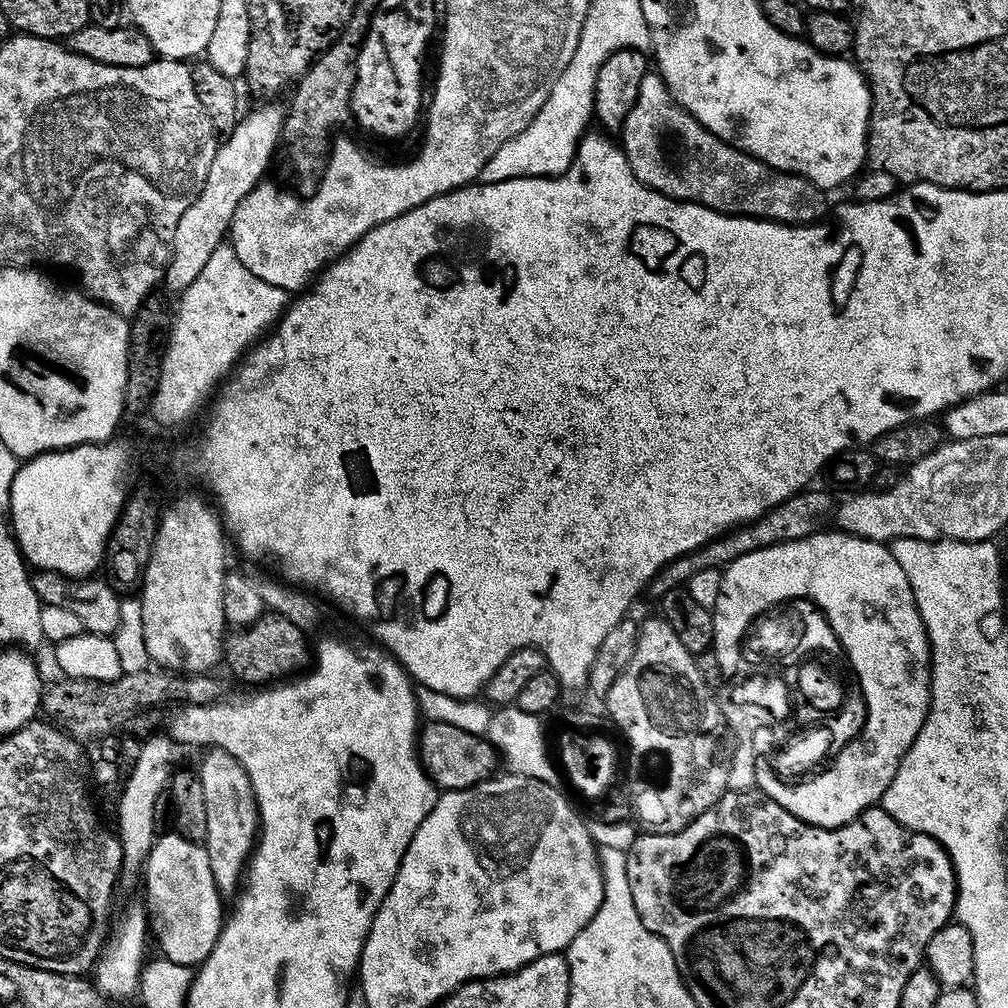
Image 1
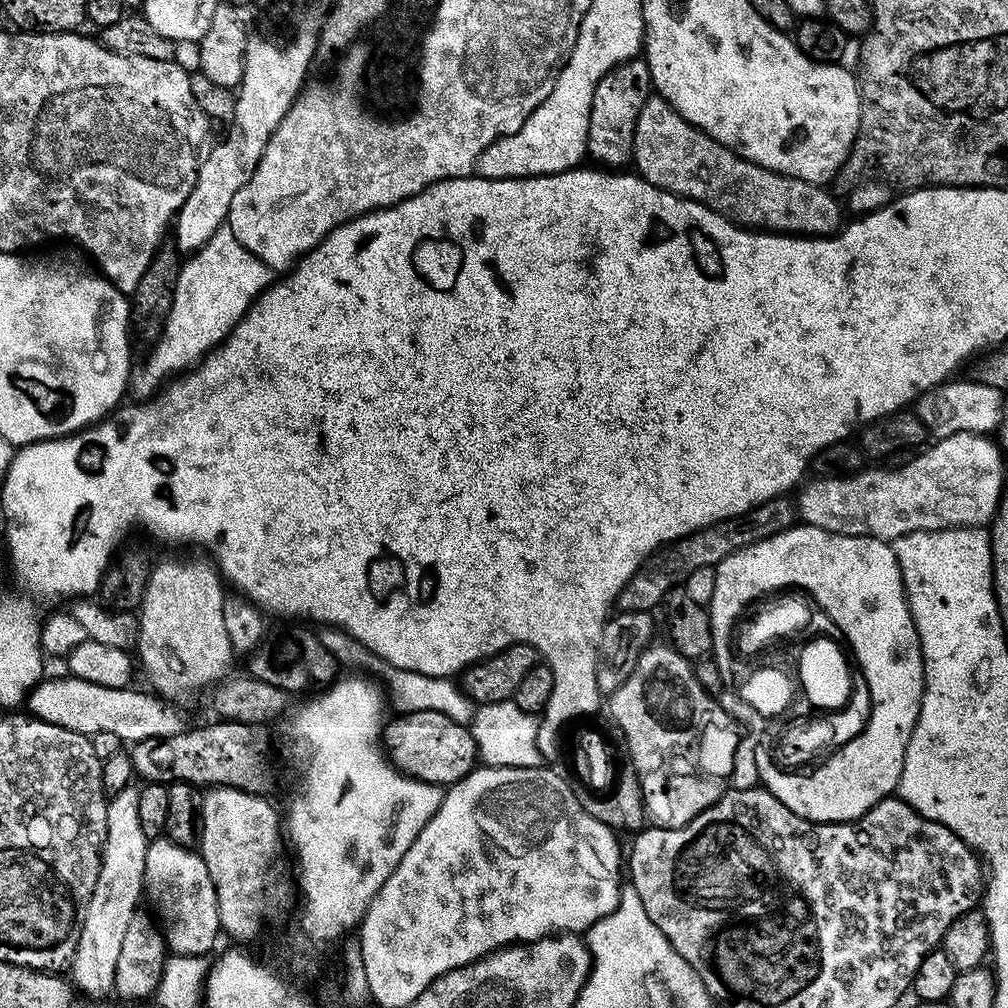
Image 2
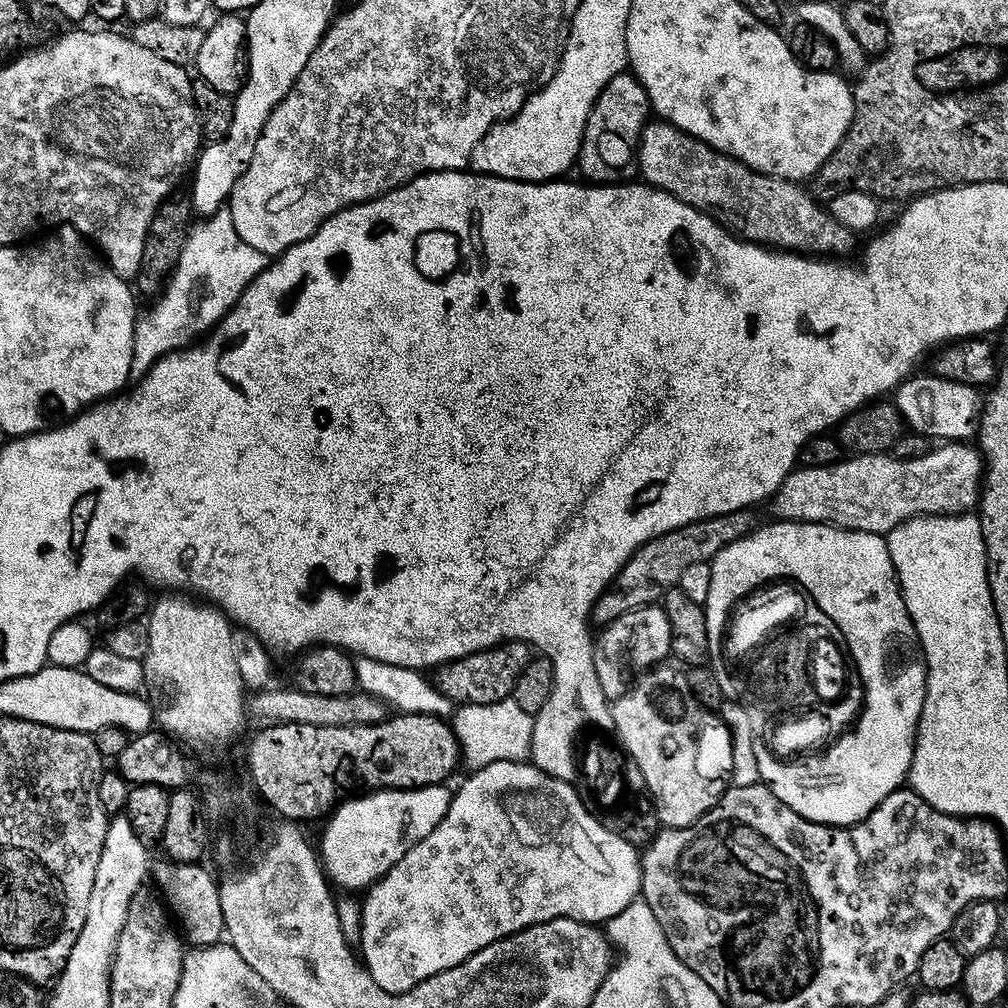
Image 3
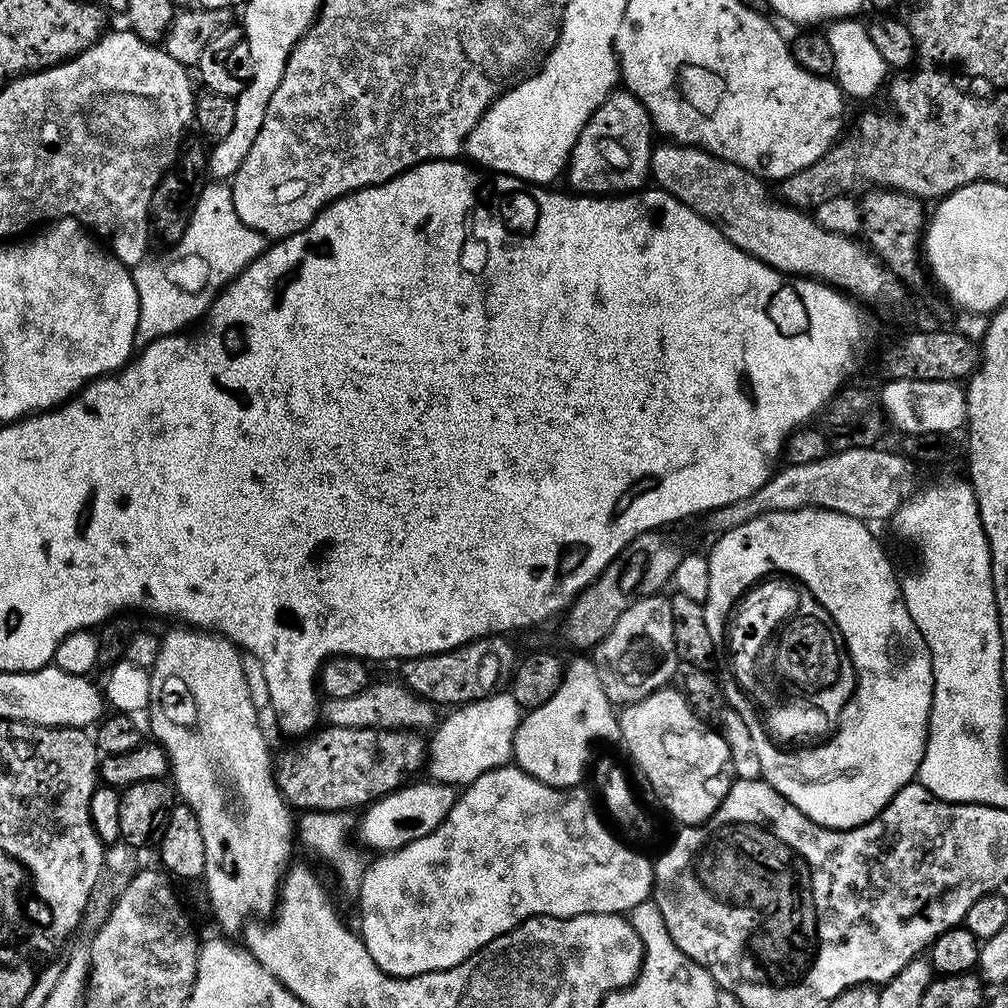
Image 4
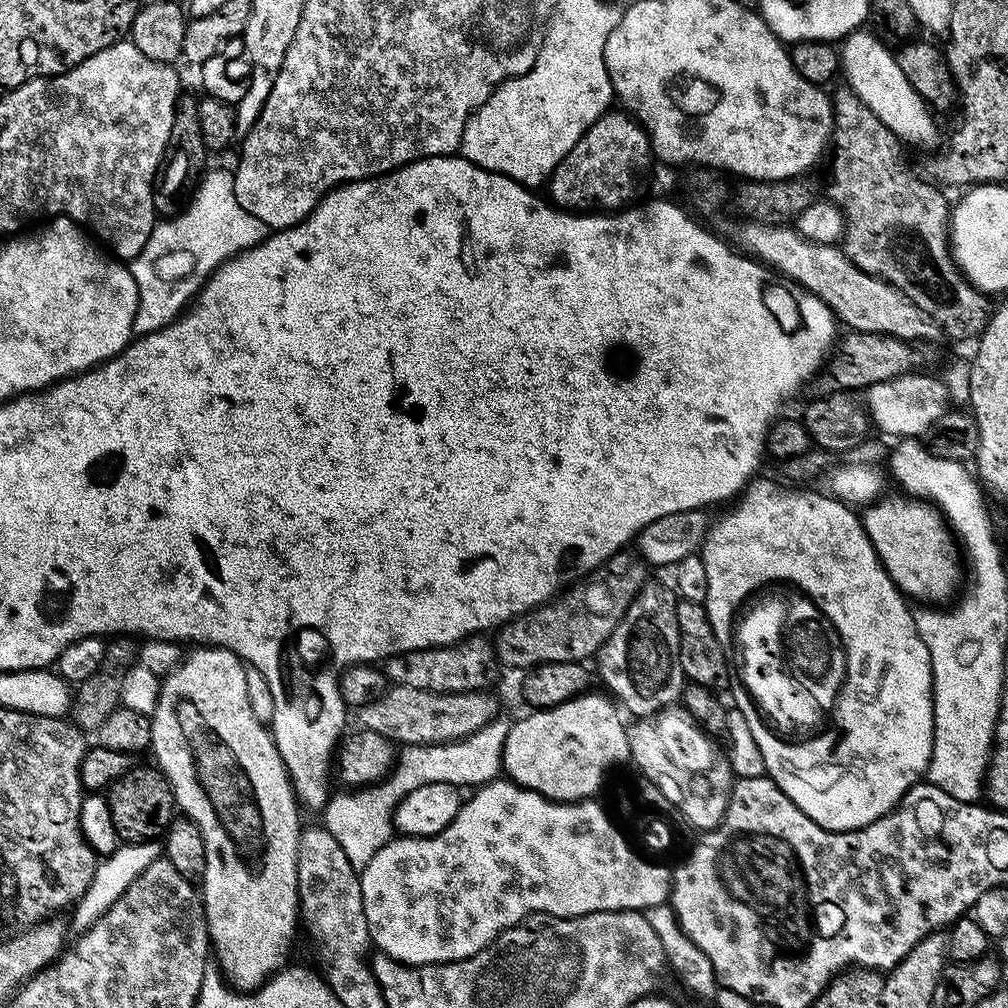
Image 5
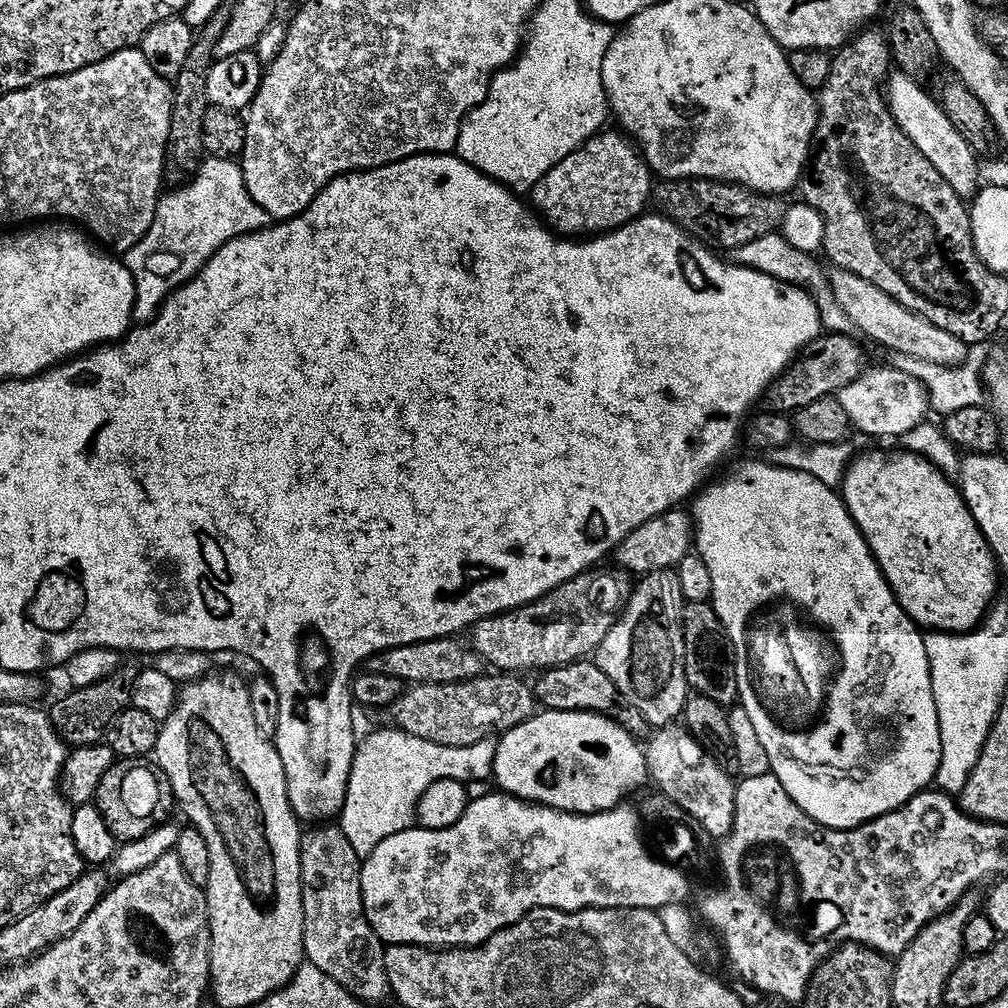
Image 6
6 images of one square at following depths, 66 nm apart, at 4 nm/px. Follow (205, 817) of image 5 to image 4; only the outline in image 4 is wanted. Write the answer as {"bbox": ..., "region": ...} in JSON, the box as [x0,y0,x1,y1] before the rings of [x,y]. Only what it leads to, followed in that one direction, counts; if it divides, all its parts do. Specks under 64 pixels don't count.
{"bbox":[146,626,294,933],"region":[[[176,626],[173,632],[163,634],[159,639],[160,649],[148,673],[150,698],[146,717],[152,727],[151,739],[161,744],[168,756],[170,780],[179,799],[198,814],[202,842],[206,842],[206,870],[202,884],[208,887],[212,912],[226,931],[239,933],[249,918],[273,915],[280,885],[293,859],[294,812],[276,784],[274,756],[268,753],[268,744],[260,729],[261,717],[254,703],[250,702],[240,661],[241,649],[225,636],[191,626]]]}

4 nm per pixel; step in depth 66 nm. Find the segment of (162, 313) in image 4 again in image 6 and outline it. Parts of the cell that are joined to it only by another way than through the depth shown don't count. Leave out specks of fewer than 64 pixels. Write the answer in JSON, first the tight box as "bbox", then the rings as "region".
{"bbox":[122,155,270,322],"region":[[[205,155],[191,179],[173,188],[176,188],[173,192],[165,191],[156,201],[154,222],[150,222],[150,230],[146,230],[146,234],[142,234],[142,238],[138,238],[138,242],[134,242],[134,246],[130,246],[130,250],[122,258],[130,270],[136,291],[132,307],[132,318],[136,322],[151,320],[163,306],[165,298],[175,288],[182,287],[186,281],[194,278],[206,261],[223,244],[230,242],[230,238],[238,238],[247,232],[257,232],[259,228],[266,228],[270,223],[266,210],[262,210],[262,206],[258,206],[258,202],[250,198],[239,163],[227,156]]]}

